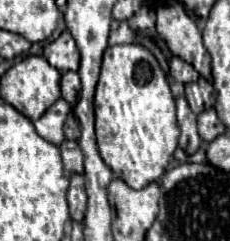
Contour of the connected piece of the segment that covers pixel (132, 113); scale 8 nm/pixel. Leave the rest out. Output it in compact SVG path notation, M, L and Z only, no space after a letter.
M139 43L105 49L95 91L95 131L101 159L131 189L159 181L179 141L175 99L157 59Z

